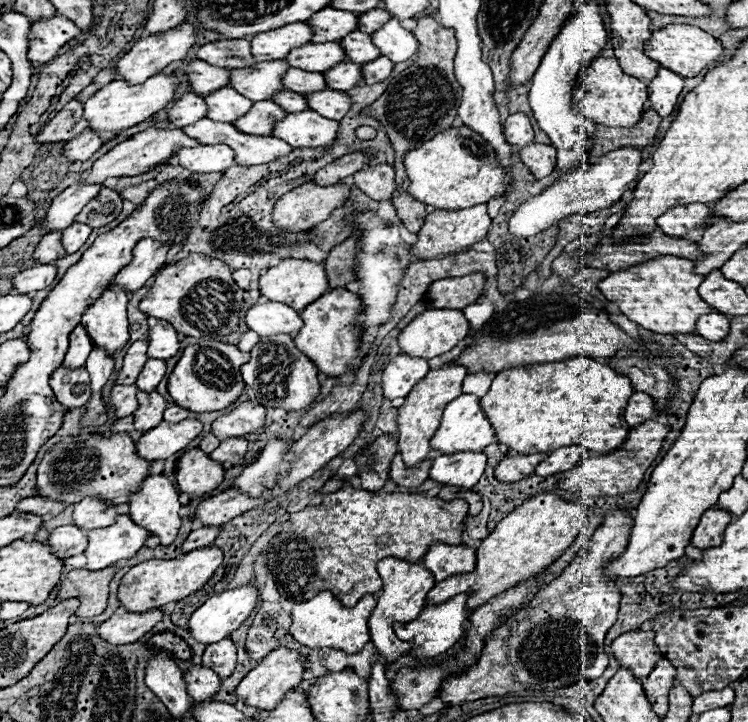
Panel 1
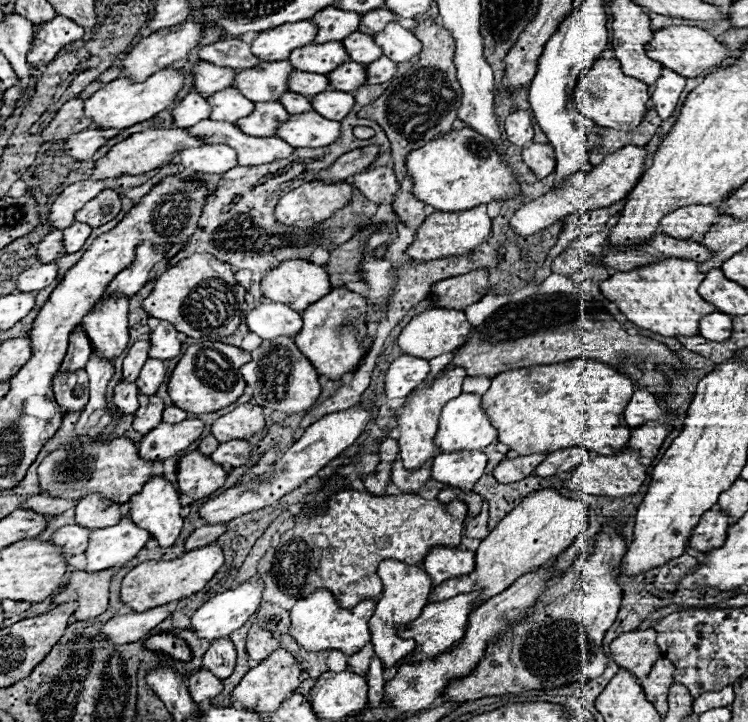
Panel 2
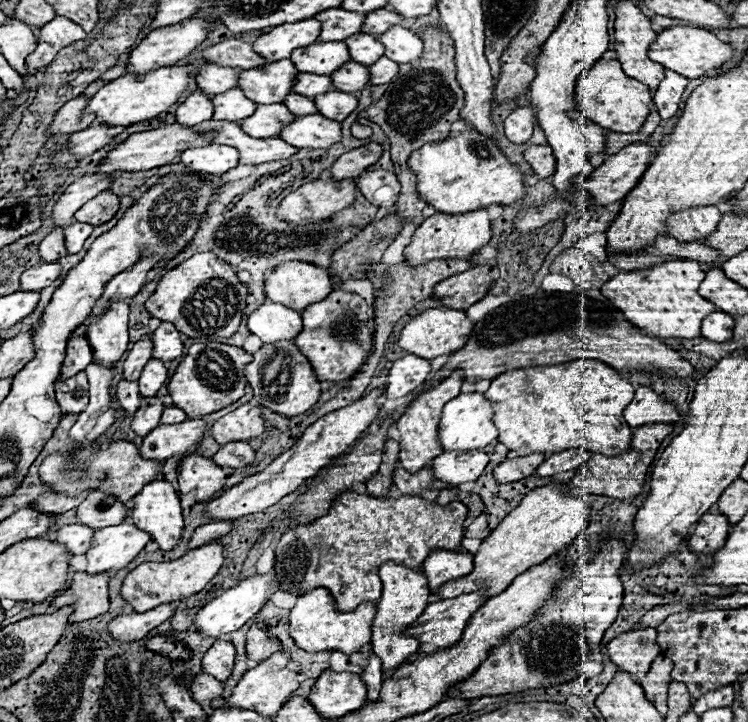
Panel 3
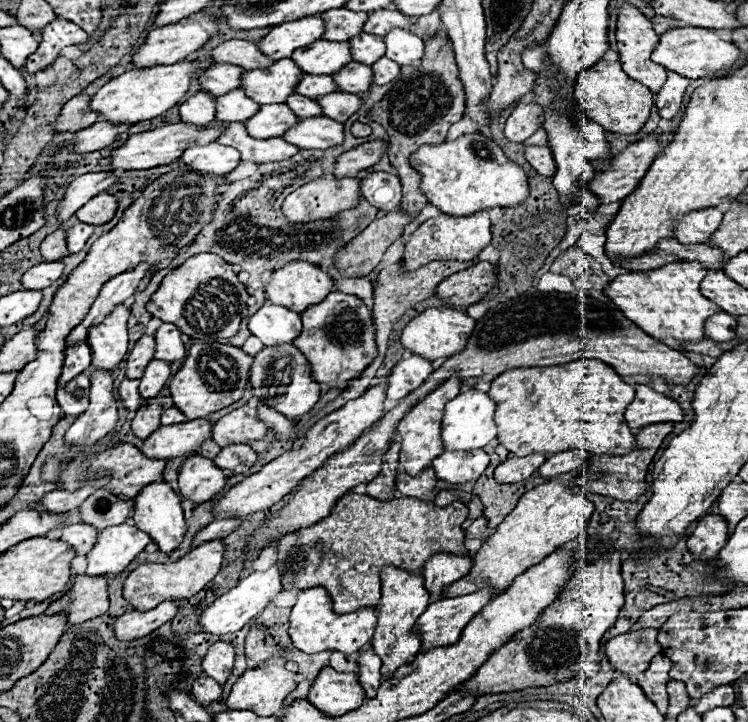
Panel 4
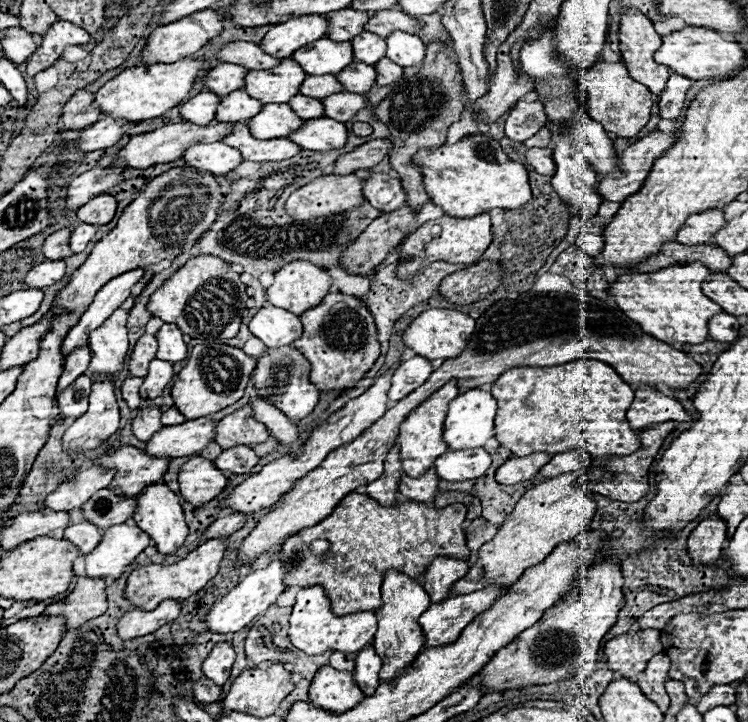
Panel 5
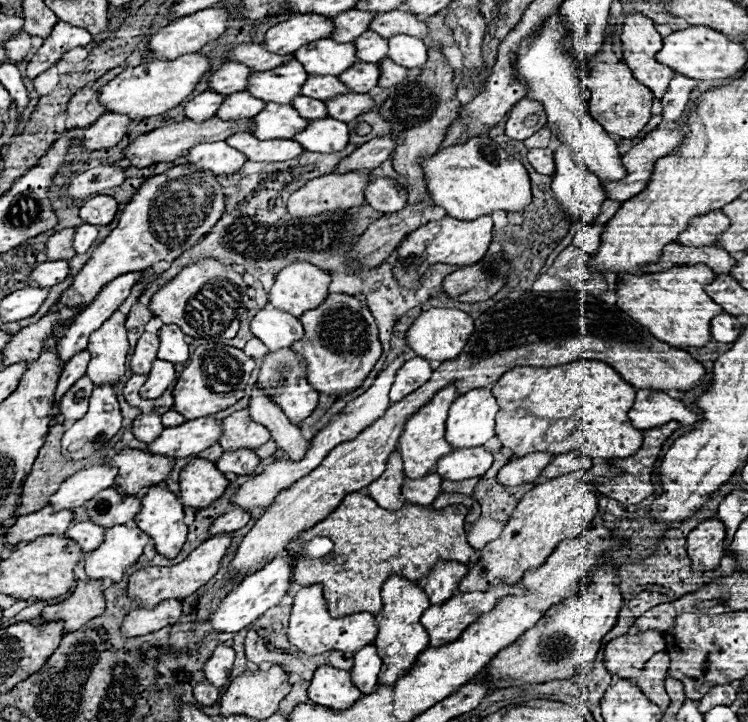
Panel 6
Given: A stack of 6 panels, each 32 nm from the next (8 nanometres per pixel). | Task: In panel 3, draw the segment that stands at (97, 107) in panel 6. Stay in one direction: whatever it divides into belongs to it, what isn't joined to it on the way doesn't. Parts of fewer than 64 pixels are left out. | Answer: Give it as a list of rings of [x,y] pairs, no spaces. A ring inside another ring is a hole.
[[[78,96],[78,98],[68,100],[68,102],[58,110],[58,114],[54,116],[54,122],[52,122],[50,128],[46,130],[48,138],[74,134],[74,132],[80,132],[82,128],[88,128],[88,126],[94,122],[94,116],[84,114],[86,102],[88,102],[88,100],[86,100],[84,96]]]

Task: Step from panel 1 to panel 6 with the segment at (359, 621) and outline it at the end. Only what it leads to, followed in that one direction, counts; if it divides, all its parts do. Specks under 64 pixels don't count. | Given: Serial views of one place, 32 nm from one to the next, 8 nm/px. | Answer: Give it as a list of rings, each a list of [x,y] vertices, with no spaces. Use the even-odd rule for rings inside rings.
[[[322,584],[301,587],[294,597],[294,606],[290,614],[290,628],[288,628],[288,640],[302,652],[316,656],[324,654],[328,650],[340,650],[340,652],[358,652],[366,644],[374,642],[376,638],[376,624],[374,616],[368,612],[332,618],[328,612],[328,604],[324,600]]]

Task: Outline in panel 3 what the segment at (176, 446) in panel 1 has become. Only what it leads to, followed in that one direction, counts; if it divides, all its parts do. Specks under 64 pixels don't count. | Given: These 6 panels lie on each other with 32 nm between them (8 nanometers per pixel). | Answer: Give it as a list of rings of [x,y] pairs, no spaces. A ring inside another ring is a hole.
[[[200,418],[184,420],[182,424],[160,424],[144,438],[140,454],[148,460],[168,460],[186,454],[206,436],[206,422]]]

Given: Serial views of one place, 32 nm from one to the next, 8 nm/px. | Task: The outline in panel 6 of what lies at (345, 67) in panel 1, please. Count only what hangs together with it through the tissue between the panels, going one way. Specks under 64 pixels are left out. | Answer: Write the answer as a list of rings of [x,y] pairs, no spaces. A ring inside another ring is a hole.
[[[354,64],[354,68],[348,68],[338,76],[342,84],[350,88],[350,92],[356,94],[366,94],[378,84],[378,64]]]

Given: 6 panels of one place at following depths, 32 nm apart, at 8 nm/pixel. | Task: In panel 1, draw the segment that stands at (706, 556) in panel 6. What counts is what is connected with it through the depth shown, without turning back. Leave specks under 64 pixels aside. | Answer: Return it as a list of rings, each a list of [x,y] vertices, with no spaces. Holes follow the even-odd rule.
[[[710,508],[702,514],[698,528],[692,534],[692,546],[704,550],[722,544],[722,534],[726,524],[732,522],[732,516],[722,508]]]

